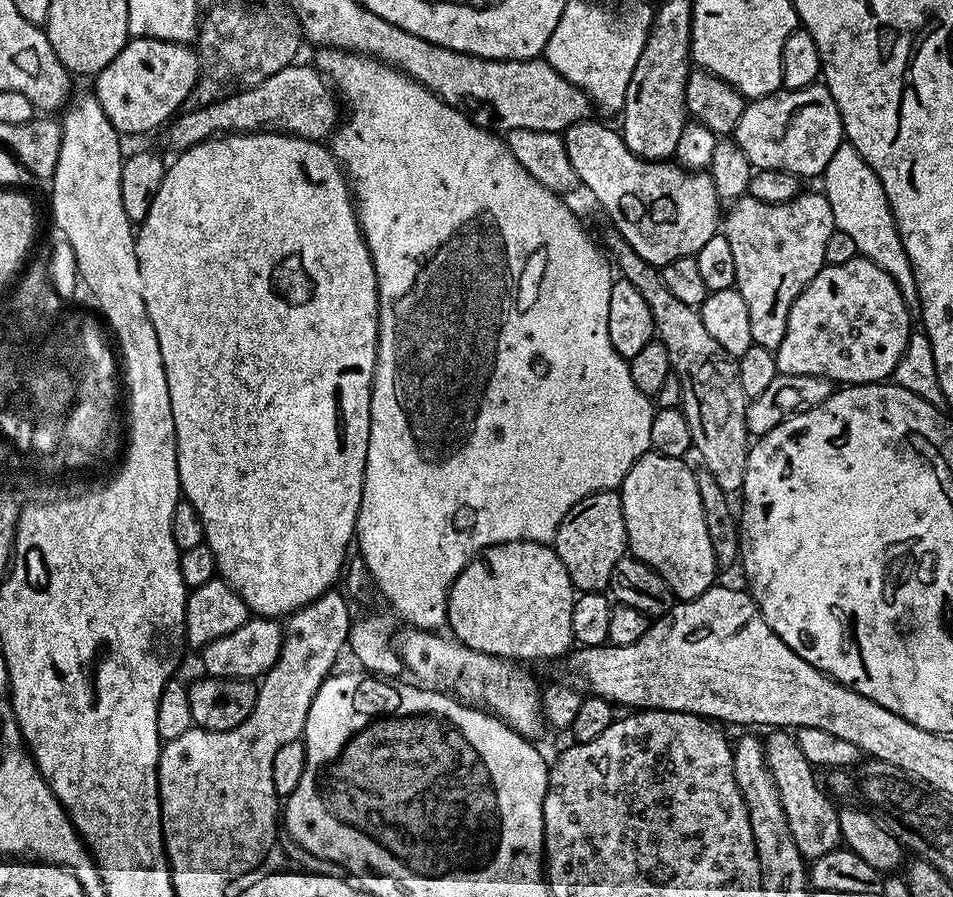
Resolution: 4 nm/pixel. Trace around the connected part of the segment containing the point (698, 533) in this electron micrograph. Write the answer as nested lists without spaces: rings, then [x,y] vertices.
[[[650,450],[630,466],[618,489],[626,522],[628,552],[662,574],[677,601],[698,598],[698,594],[713,587],[718,580],[695,471],[684,463],[683,459]]]

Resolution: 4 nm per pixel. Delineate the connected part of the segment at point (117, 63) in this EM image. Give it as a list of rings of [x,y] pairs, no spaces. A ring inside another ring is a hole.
[[[132,38],[110,66],[96,73],[94,95],[117,132],[152,132],[159,124],[167,125],[185,107],[184,99],[197,91],[201,79],[202,60],[195,47]]]

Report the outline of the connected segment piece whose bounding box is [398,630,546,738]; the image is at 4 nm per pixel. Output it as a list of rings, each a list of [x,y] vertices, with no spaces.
[[[408,630],[398,640],[398,651],[405,669],[409,673],[412,671],[417,676],[415,679],[425,688],[455,694],[469,705],[491,710],[519,736],[536,738],[540,731],[545,731],[544,715],[540,712],[542,688],[536,685],[530,673],[523,672],[520,669],[523,667],[499,656],[475,652],[455,638],[447,639],[443,640],[440,634],[432,630]]]

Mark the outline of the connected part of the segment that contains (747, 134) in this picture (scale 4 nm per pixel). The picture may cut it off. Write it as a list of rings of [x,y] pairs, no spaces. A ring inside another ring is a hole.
[[[817,82],[805,88],[784,88],[781,91],[772,92],[769,96],[748,100],[744,105],[742,118],[738,118],[734,139],[736,145],[742,150],[742,154],[746,154],[746,158],[752,163],[753,169],[765,168],[789,172],[801,178],[807,178],[807,176],[820,178],[826,170],[826,162],[834,158],[834,150],[838,150],[838,146],[845,143],[846,137],[840,111],[830,90],[824,83]]]

